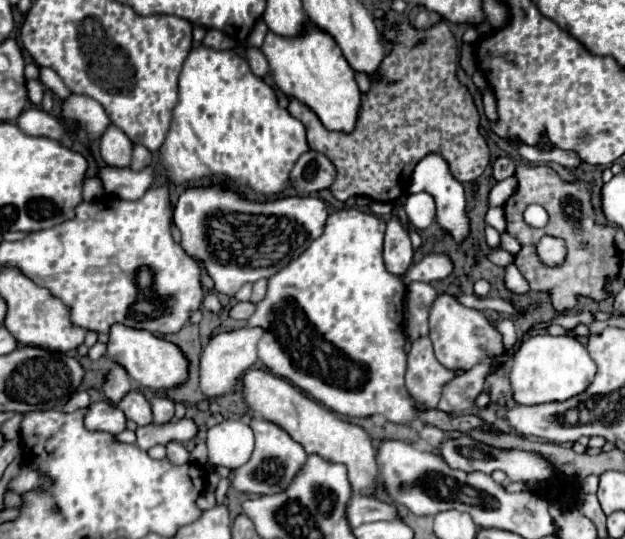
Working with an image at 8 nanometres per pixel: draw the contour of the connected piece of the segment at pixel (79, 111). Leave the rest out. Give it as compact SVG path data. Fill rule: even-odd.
M72 94L62 102L62 116L74 118L80 124L84 124L90 138L98 138L98 134L102 134L110 122L102 104L98 104L88 96L78 96L78 94Z

